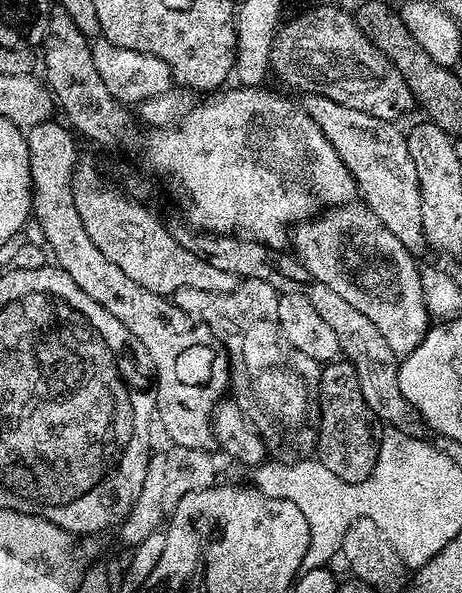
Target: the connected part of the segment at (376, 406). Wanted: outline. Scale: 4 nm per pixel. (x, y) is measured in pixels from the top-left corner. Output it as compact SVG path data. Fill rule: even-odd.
M370 322L367 324L367 340L343 340L339 347L345 359L357 370L361 394L365 394L365 402L369 402L369 408L376 418L380 421L388 420L391 426L402 426L411 434L422 433L421 430L425 428L424 420L401 392L398 381L401 360L391 349L389 342L385 342L385 334L381 334L381 330L377 330L377 326Z

